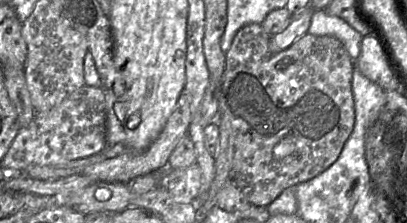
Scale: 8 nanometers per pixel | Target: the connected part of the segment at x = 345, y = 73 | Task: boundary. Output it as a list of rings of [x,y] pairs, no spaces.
[[[252,23],[242,27],[235,35],[229,51],[225,55],[225,71],[217,91],[218,118],[225,121],[230,143],[233,148],[233,163],[230,180],[244,195],[248,202],[259,207],[267,207],[288,187],[306,182],[329,168],[338,158],[350,136],[354,121],[354,102],[351,90],[353,62],[343,45],[334,36],[314,36],[306,33],[296,40],[289,48],[277,54],[270,54],[269,44],[272,36],[265,33],[261,24]]]

